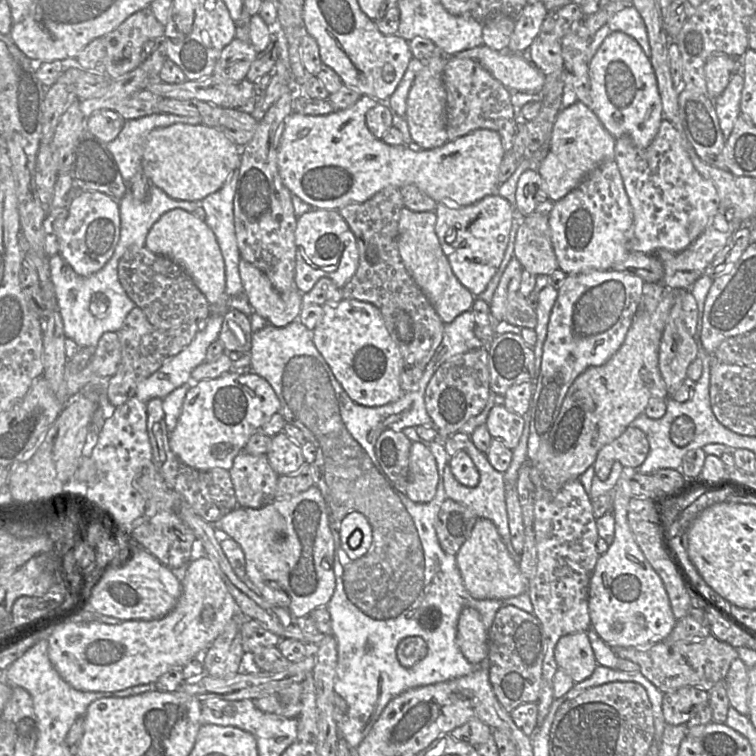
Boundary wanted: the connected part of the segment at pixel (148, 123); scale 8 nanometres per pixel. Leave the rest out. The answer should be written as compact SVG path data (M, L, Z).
M153 113L144 117L125 120L118 136L107 143L123 179L128 182L142 169L143 145L147 135L156 128L175 123L202 124L200 117L182 116L169 113Z

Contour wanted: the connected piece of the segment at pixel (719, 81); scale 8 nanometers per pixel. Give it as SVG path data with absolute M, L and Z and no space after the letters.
M726 54L711 56L704 65L707 95L718 98L728 86L736 68L742 69L742 60Z

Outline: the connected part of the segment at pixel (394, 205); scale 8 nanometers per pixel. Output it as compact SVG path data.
M387 186L362 203L338 209L353 232L359 250L359 264L353 277L342 288L344 299L355 299L375 305L397 344L402 357L400 375L404 393L418 388L419 381L433 359L442 340L444 322L423 291L407 271L399 253L399 219L404 207L401 189Z

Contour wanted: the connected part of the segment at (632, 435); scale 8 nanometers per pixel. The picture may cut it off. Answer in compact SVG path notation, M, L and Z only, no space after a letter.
M630 425L618 438L599 450L593 467L596 475L601 480L606 480L615 462L620 462L623 469L637 470L648 453L649 442L646 434Z

